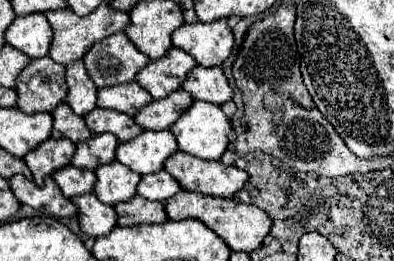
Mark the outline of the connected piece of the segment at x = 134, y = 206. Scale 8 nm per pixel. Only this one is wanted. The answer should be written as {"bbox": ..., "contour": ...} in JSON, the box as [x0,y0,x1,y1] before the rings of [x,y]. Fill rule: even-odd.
{"bbox":[114,195,168,227],"contour":[[[138,195],[130,201],[118,203],[114,209],[118,213],[120,227],[132,227],[132,225],[142,225],[142,223],[166,223],[168,221],[164,203],[150,201],[150,199],[138,197]]]}

